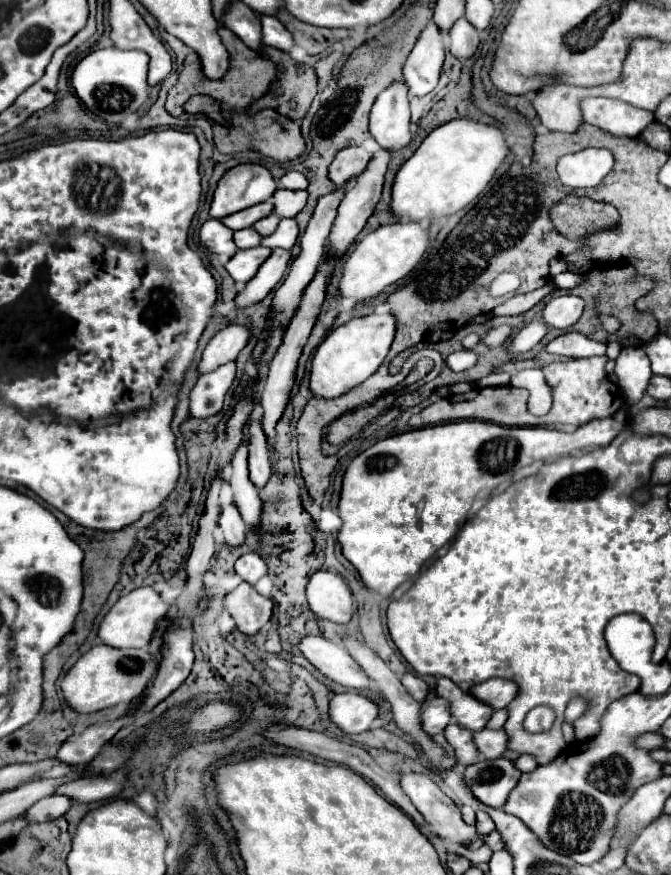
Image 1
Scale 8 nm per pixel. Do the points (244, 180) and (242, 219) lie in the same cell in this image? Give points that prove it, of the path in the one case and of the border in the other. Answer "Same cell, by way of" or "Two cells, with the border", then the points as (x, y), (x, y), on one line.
Two cells, with the border (222, 220), (224, 217), (229, 217), (232, 213), (238, 213), (238, 211), (249, 209), (251, 206), (262, 204), (269, 198), (273, 198)

